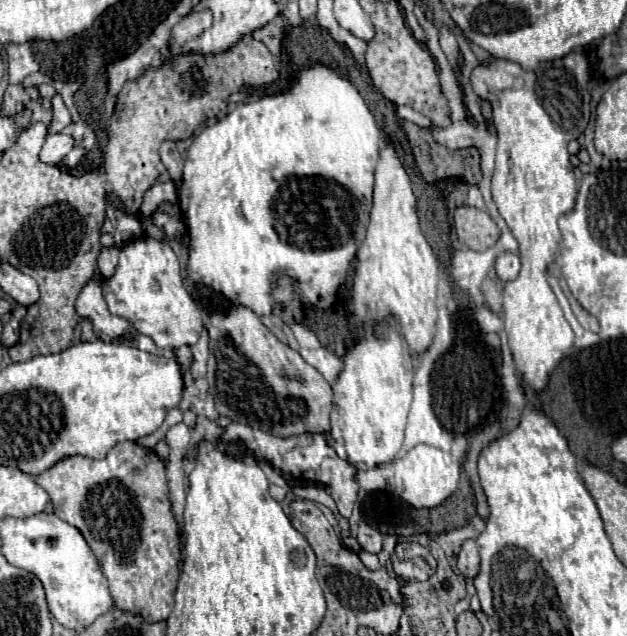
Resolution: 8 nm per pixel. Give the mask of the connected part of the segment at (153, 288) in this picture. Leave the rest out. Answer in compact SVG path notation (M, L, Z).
M148 236L128 242L120 252L114 274L110 278L100 278L98 284L102 288L108 310L128 320L136 332L152 338L158 348L176 350L180 346L192 346L198 342L198 334L204 330L204 314L184 288L178 256L168 244Z

